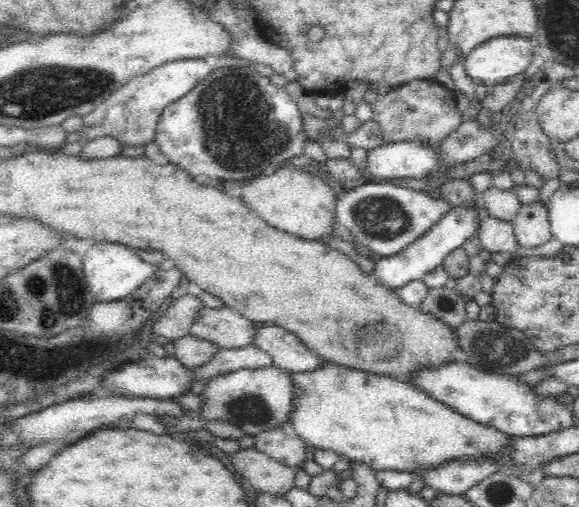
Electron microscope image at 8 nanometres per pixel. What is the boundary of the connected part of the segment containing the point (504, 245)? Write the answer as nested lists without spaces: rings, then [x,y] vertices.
[[[485,215],[477,233],[482,247],[496,259],[516,253],[517,245],[512,222],[501,221]]]

